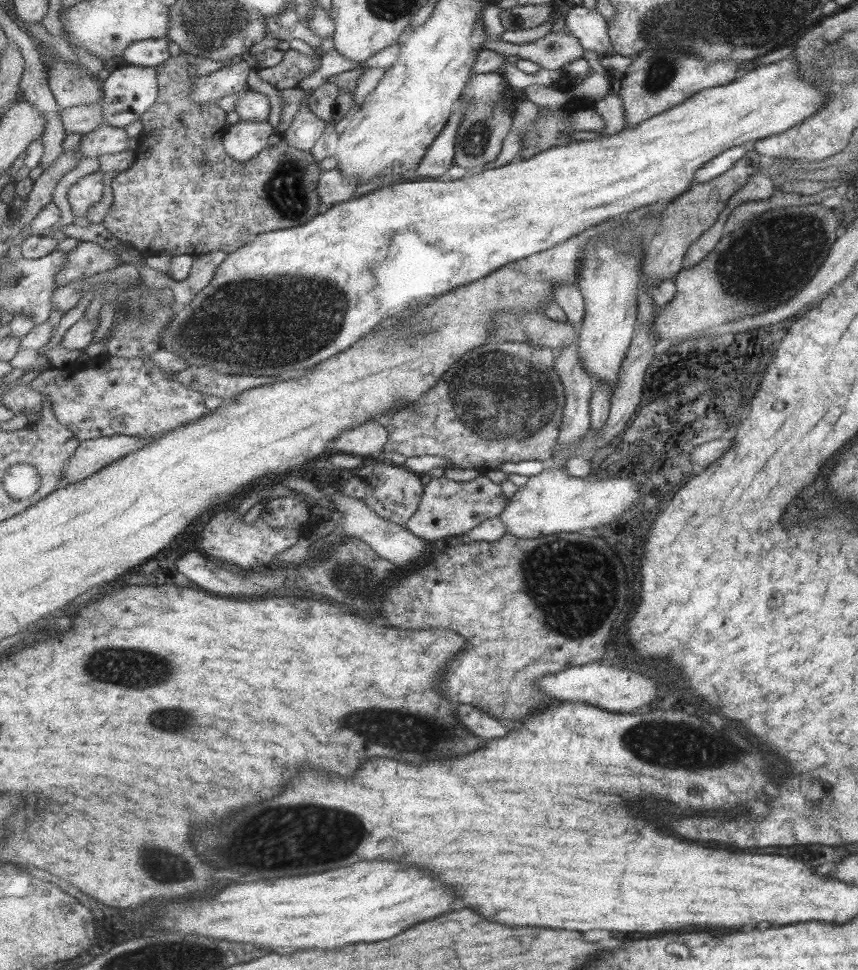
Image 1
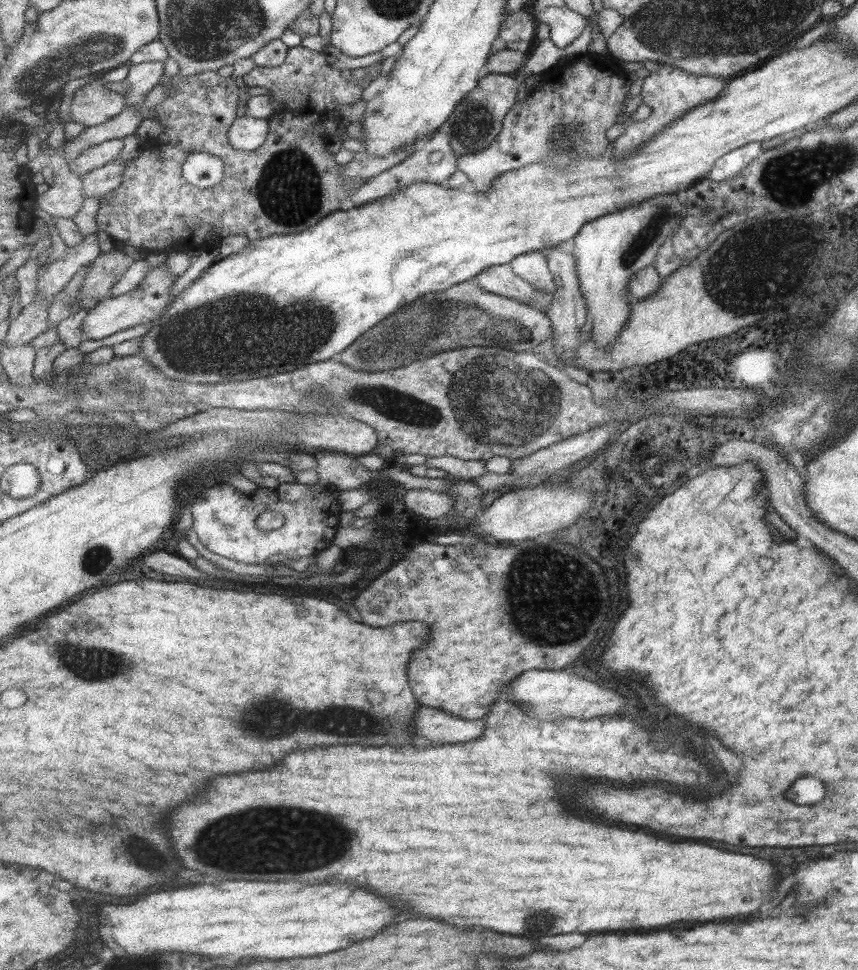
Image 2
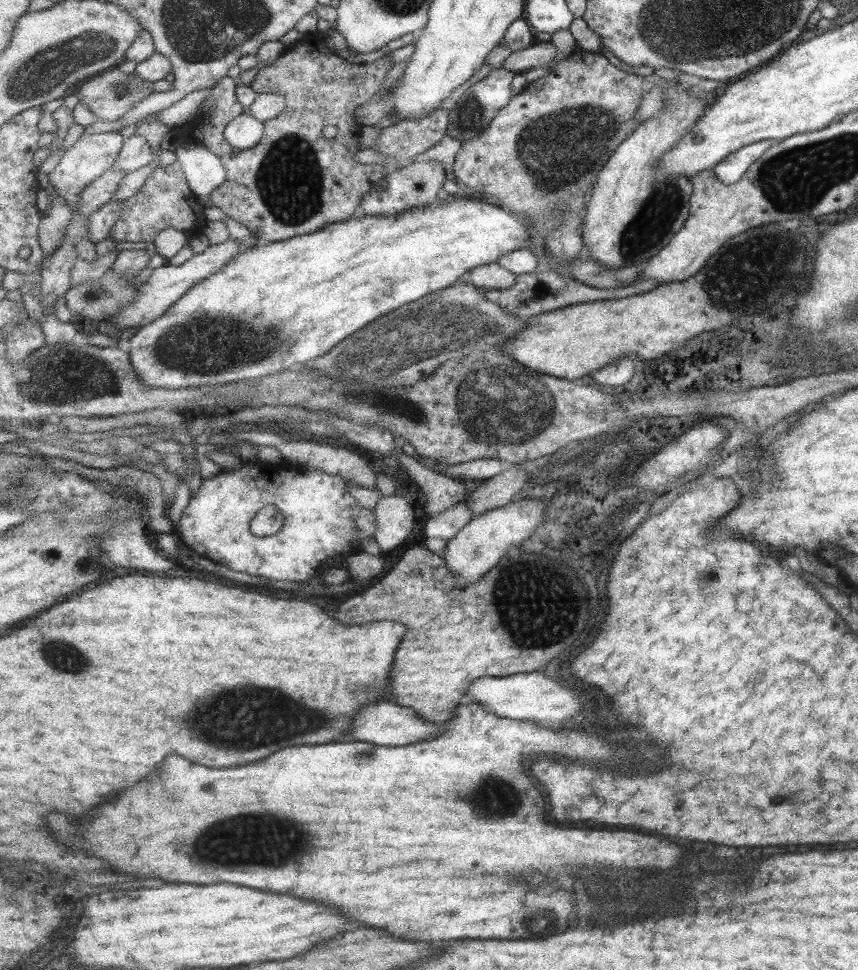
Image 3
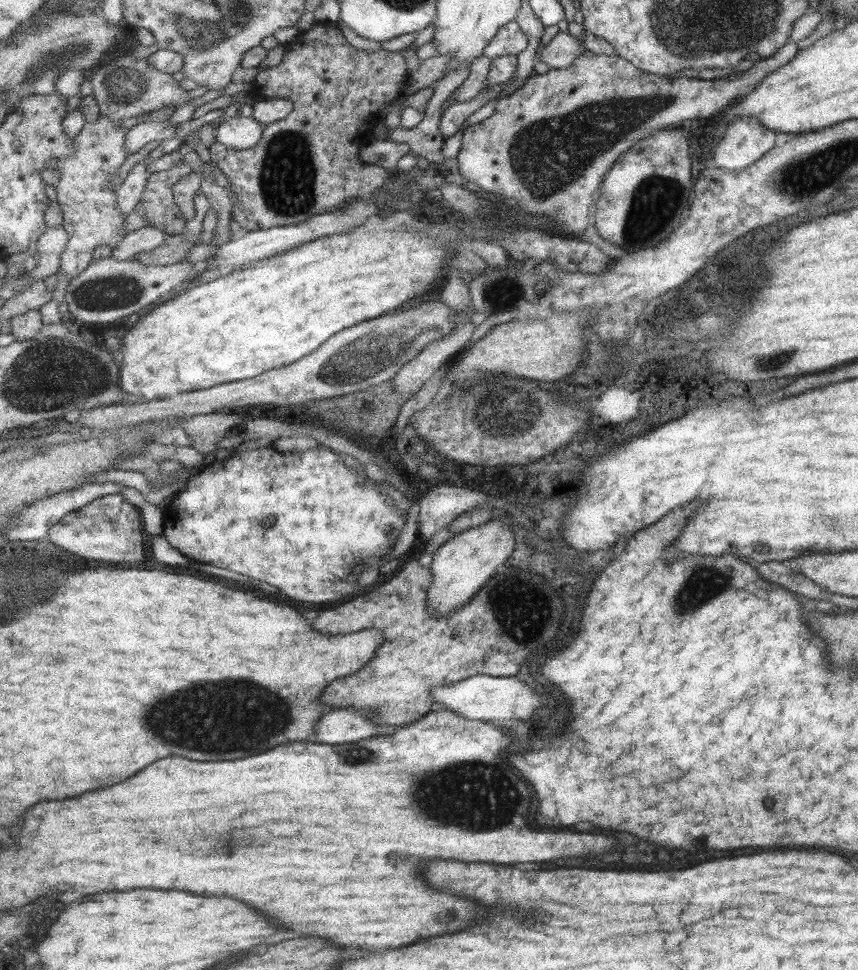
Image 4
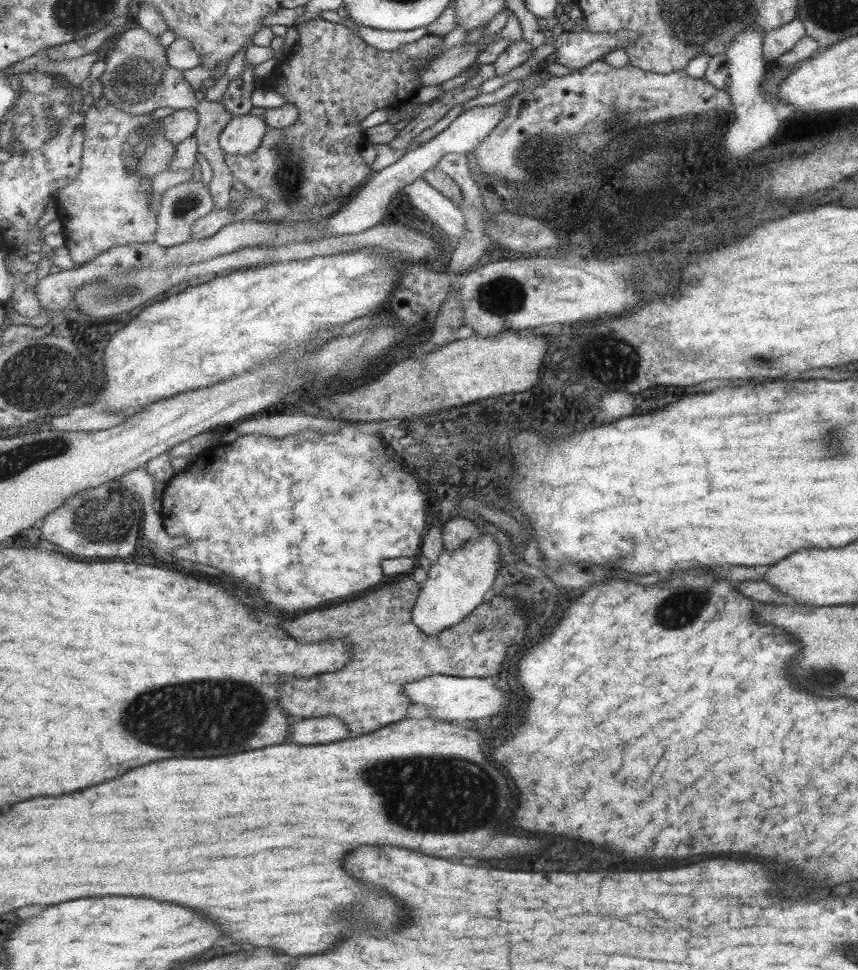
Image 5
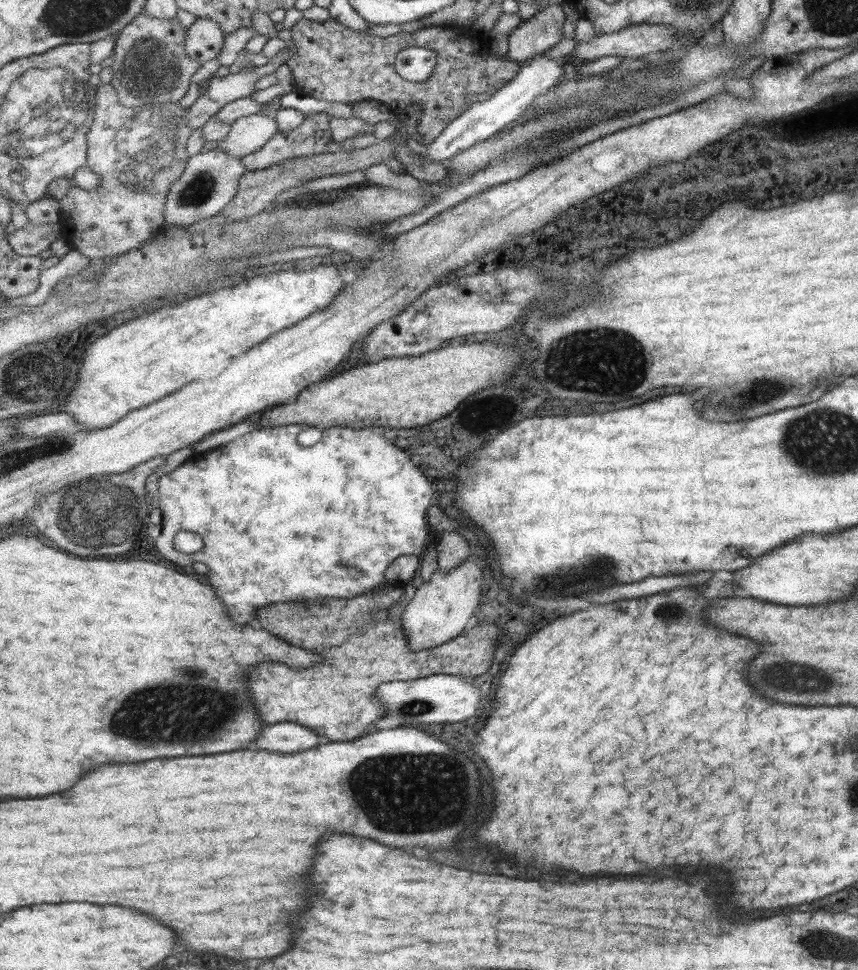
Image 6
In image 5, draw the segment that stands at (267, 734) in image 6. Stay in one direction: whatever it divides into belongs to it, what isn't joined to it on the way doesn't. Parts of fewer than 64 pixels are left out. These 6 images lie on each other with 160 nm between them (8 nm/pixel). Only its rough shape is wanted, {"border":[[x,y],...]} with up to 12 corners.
{"border":[[336,716],[293,720],[289,743],[326,745],[349,738]]}

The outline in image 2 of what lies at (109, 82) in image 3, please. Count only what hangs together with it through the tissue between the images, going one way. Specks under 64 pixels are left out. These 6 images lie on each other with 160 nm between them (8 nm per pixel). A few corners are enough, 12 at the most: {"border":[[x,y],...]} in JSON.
{"border":[[98,77],[74,93],[71,121],[86,127],[116,118],[125,95]]}

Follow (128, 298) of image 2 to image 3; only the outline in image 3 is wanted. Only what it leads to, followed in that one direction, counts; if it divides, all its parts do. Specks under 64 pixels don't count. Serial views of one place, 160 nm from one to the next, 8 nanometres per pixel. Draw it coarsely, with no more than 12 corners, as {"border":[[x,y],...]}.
{"border":[[243,244],[211,245],[181,266],[163,264],[113,323],[143,326],[235,260]]}

